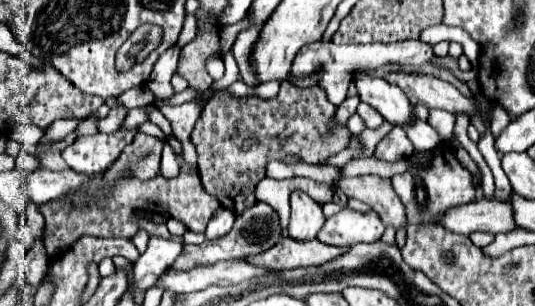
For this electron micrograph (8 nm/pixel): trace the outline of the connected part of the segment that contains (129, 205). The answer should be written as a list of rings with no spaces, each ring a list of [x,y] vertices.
[[[182,159],[180,161],[180,173],[174,179],[166,179],[162,175],[156,175],[150,181],[140,181],[136,177],[124,177],[114,181],[106,189],[106,201],[98,203],[96,211],[70,211],[68,197],[60,197],[56,201],[48,201],[38,205],[38,211],[46,219],[46,235],[44,235],[44,247],[48,255],[62,253],[70,247],[72,241],[76,241],[80,235],[94,235],[94,237],[124,237],[132,239],[139,227],[134,223],[134,211],[146,211],[146,213],[160,213],[170,215],[178,221],[182,221],[190,231],[204,233],[208,221],[220,202],[216,197],[208,195],[200,183],[198,173]]]

